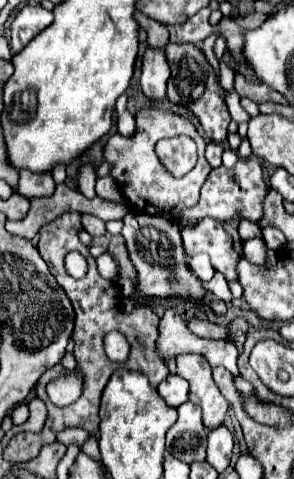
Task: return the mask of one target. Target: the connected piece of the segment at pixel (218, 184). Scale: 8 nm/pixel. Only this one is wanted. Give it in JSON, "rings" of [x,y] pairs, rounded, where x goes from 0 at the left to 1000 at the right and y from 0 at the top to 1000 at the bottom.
{"rings":[[[813,330],[813,338],[793,351],[745,347],[718,355],[684,392],[684,418],[670,422],[663,434],[629,443],[629,455],[704,451],[745,463],[786,463],[806,451],[813,459],[874,463],[888,455],[888,418],[901,413],[901,401],[908,388],[895,380],[895,359],[881,338],[867,330]]]}

